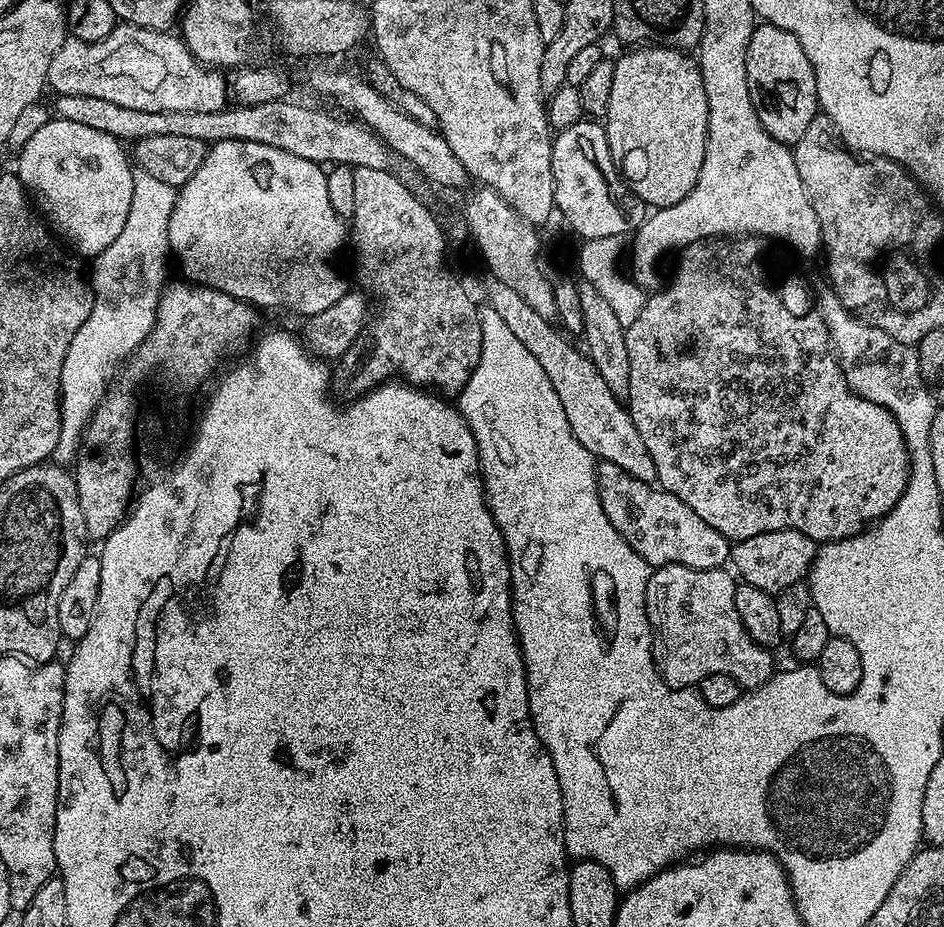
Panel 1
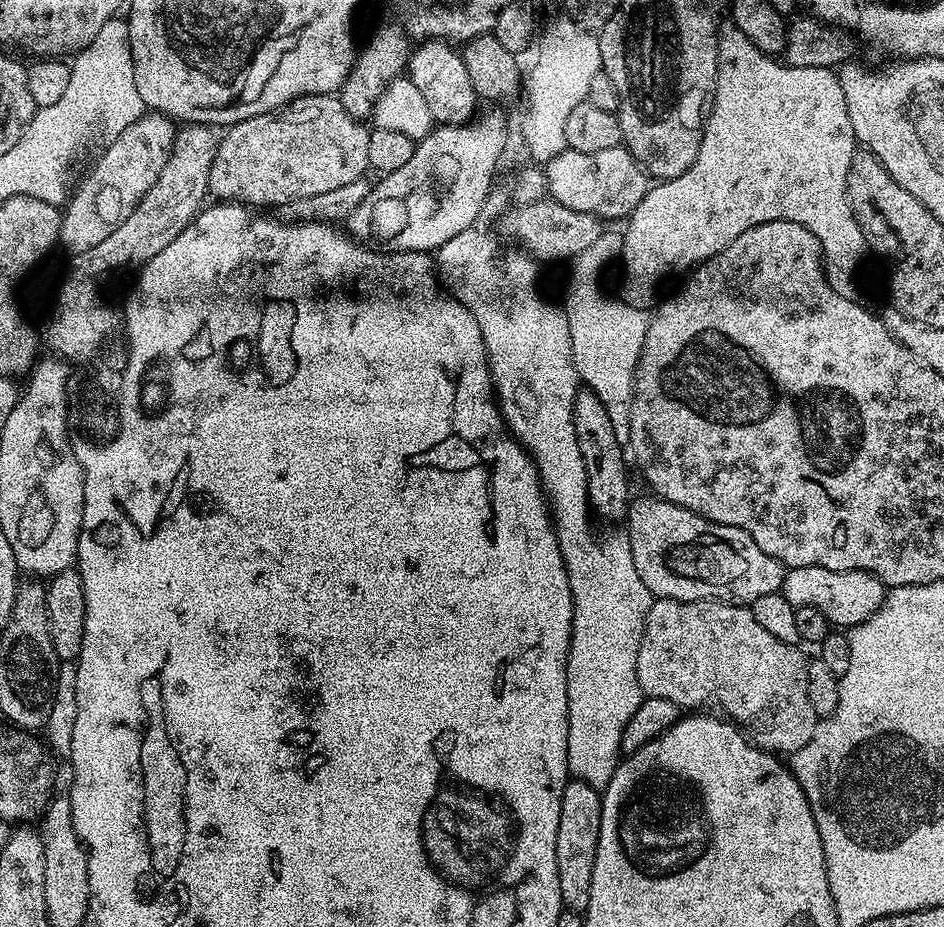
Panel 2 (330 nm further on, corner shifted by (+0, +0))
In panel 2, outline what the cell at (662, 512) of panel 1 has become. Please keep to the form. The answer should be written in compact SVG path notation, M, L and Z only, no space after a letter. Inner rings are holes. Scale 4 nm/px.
M633 499L628 506L626 535L634 554L634 566L651 590L662 600L723 600L751 606L766 594L784 587L785 567L770 558L742 530L715 524L668 500Z

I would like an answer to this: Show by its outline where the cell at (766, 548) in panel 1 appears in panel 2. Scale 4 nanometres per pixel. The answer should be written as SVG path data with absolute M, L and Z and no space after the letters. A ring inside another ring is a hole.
M802 566L785 571L782 594L795 608L822 610L829 625L840 630L851 630L880 609L886 585L871 572L835 572L822 566Z

